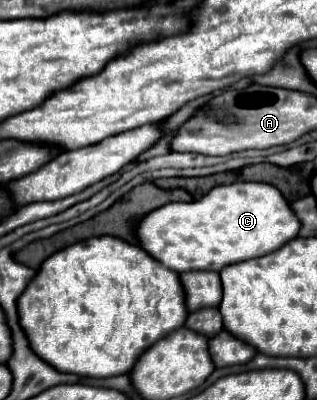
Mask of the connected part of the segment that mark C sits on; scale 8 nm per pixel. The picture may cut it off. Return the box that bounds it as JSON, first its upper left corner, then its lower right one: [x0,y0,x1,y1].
[137,182,299,274]

